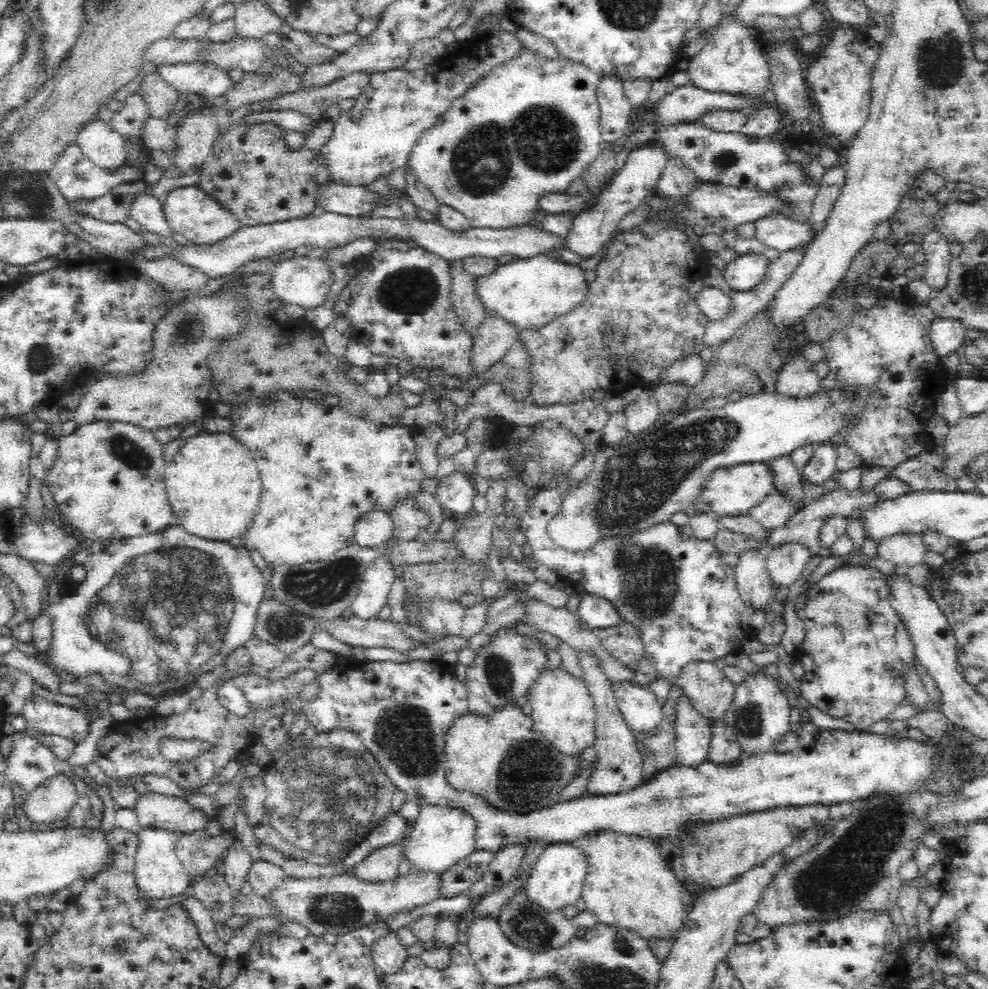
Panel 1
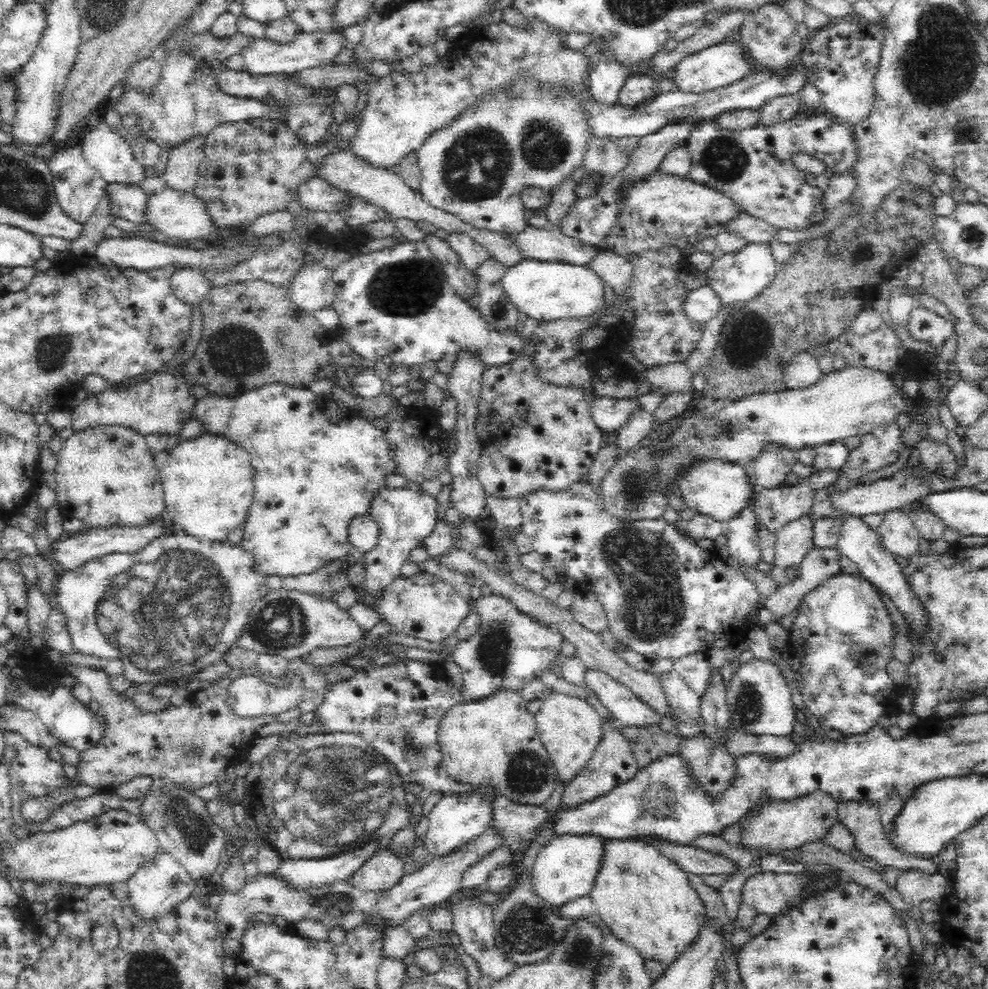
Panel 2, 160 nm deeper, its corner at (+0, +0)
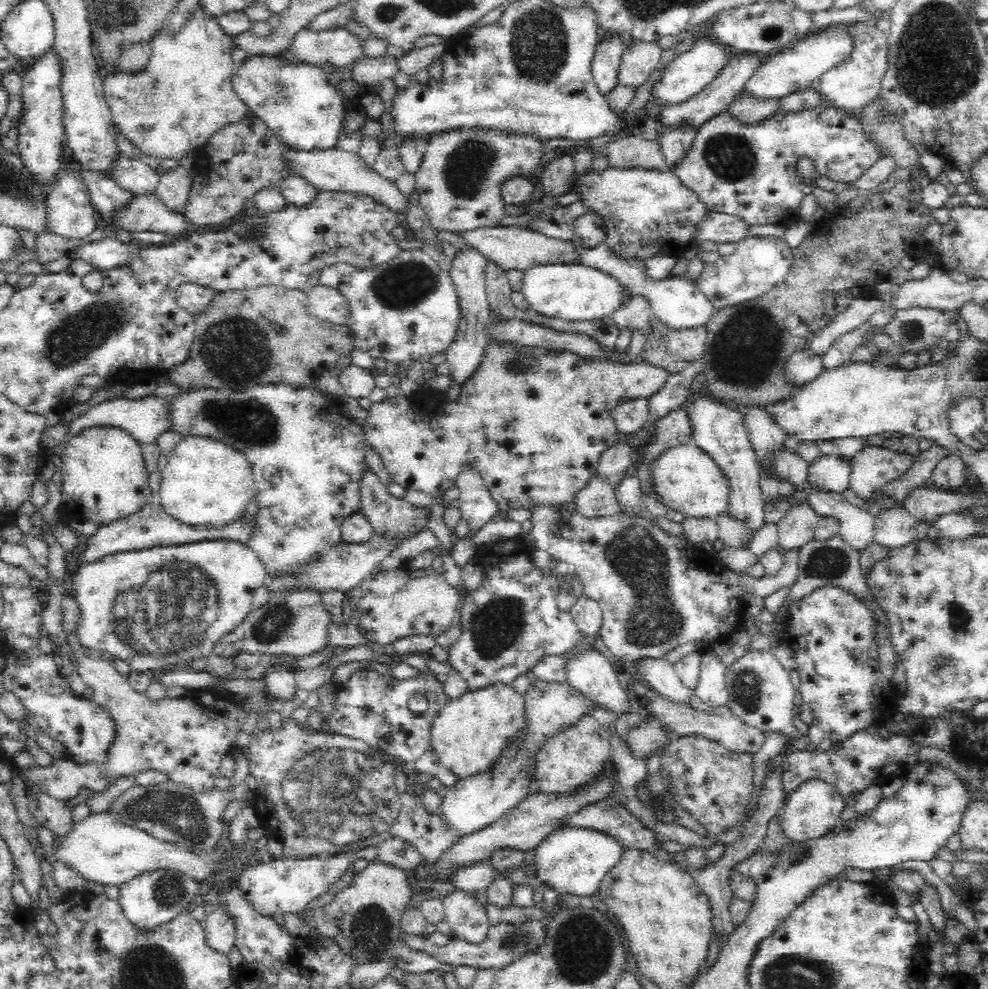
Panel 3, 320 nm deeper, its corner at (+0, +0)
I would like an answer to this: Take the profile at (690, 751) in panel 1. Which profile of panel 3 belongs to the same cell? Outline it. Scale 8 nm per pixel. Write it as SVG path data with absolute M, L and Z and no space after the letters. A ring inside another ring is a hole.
M642 658L634 663L630 668L648 684L652 685L658 693L666 696L676 704L688 704L688 700L692 700L695 691L686 687L676 675L673 665L663 658Z

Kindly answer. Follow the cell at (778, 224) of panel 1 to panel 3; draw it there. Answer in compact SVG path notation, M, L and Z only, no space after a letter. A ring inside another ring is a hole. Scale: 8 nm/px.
M710 212L709 218L698 226L697 234L694 234L694 246L704 242L740 242L748 236L750 225L742 218L720 212Z

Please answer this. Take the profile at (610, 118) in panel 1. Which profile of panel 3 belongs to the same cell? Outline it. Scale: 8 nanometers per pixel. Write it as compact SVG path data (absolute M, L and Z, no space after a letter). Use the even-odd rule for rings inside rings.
M616 36L600 40L592 61L592 76L598 90L606 96L618 84L618 70L626 44Z

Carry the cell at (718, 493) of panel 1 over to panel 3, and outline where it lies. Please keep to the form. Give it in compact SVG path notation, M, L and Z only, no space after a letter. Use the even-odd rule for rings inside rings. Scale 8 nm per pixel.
M694 440L667 449L653 465L653 476L650 477L655 490L663 499L663 505L683 513L686 518L708 518L718 521L727 513L731 496L731 483L721 467Z

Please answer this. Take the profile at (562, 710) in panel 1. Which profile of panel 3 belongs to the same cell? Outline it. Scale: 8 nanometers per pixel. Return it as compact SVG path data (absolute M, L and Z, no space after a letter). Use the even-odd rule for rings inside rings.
M584 713L577 721L558 727L540 744L535 768L540 785L538 790L545 793L569 793L587 783L610 758L610 736L592 714Z

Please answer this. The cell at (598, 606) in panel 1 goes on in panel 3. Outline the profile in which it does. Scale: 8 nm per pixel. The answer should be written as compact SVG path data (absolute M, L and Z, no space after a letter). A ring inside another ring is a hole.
M585 595L580 596L570 610L578 630L587 640L597 640L603 622L599 603Z

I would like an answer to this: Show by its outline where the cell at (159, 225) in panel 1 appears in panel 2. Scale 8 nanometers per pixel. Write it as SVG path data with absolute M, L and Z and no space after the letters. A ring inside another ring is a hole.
M108 184L107 193L110 193L109 200L112 216L129 220L136 226L150 225L148 219L146 219L148 196L138 184Z

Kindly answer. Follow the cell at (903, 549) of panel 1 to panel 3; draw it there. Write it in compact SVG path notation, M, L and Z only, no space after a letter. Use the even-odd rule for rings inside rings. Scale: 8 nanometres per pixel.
M890 507L875 517L875 541L884 548L898 549L916 539L918 522L902 507Z

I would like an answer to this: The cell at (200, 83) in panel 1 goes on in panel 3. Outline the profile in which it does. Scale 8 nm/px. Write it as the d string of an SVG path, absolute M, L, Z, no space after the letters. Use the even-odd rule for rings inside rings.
M254 55L236 68L231 83L236 94L249 106L250 114L260 118L293 150L312 152L331 149L336 144L338 133L343 131L344 96L328 81L320 66L286 63L279 56Z

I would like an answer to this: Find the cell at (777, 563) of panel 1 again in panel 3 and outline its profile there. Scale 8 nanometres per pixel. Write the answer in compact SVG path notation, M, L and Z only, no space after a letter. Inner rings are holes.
M807 504L794 507L789 514L778 522L778 542L782 554L788 550L800 550L808 542L815 540L815 531L819 516Z

